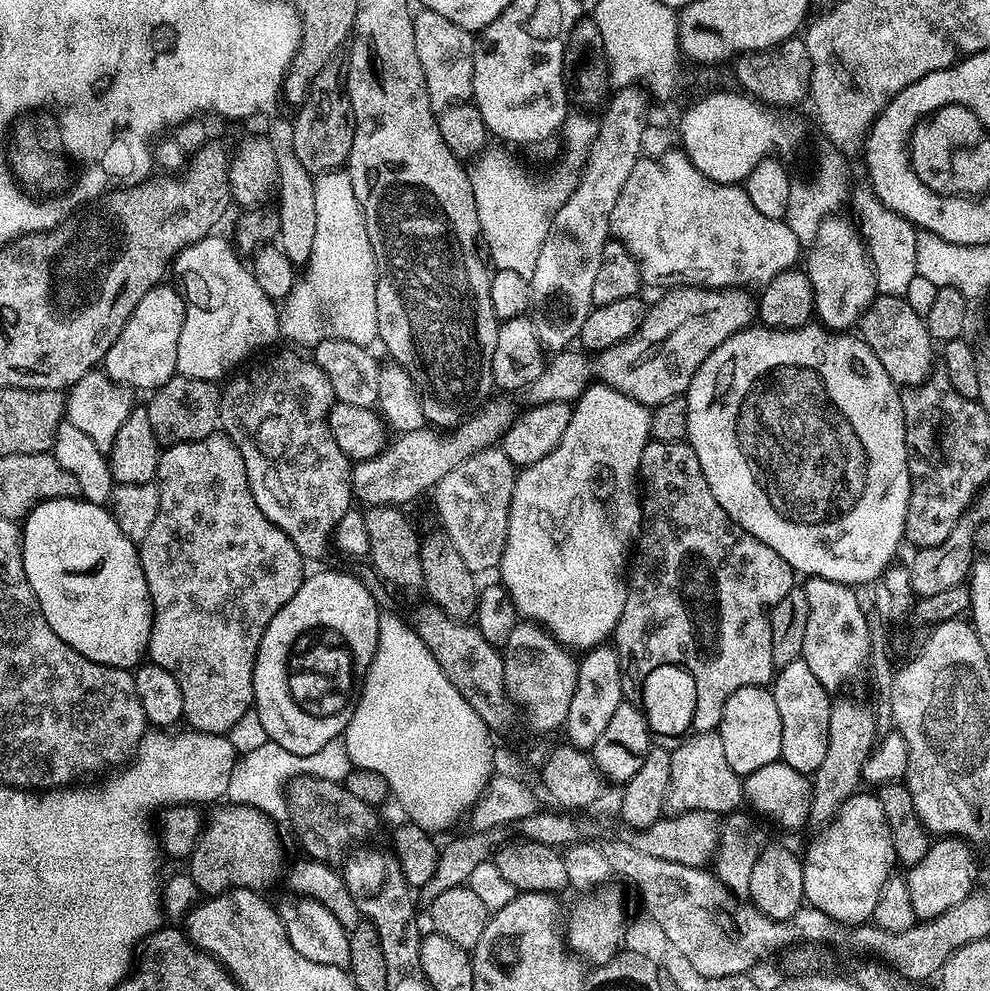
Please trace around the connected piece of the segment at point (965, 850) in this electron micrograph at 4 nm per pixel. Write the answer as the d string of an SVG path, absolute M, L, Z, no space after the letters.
M941 837L928 847L926 855L917 866L907 869L904 879L913 903L915 919L922 922L934 920L950 906L962 903L973 891L974 860L971 847L959 837Z

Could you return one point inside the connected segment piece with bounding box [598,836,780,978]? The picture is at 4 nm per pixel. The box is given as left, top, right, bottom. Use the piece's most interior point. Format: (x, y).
(697, 911)

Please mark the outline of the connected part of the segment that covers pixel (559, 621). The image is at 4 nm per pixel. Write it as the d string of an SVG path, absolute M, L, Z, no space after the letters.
M593 383L580 395L579 400L575 401L570 426L566 426L566 434L562 434L562 442L558 442L558 446L546 458L521 467L516 477L514 494L510 502L506 550L500 559L498 580L512 595L512 605L516 607L517 613L525 621L539 624L545 632L550 633L557 644L569 650L577 650L576 648L587 650L603 645L607 641L604 639L607 636L609 639L615 633L618 618L622 618L622 606L626 606L626 594L628 593L626 569L629 567L630 553L633 551L642 527L642 496L638 491L638 473L642 462L642 450L650 442L651 430L652 418L645 405L628 396L623 396L618 390L608 388L602 383Z

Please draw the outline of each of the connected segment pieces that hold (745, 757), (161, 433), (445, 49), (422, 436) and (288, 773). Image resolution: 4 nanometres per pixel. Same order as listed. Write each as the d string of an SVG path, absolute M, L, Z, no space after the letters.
M751 684L742 686L742 690L734 690L734 694L726 698L726 706L722 706L718 731L722 738L722 751L726 754L726 762L730 762L730 770L734 770L736 776L746 777L762 766L779 761L782 750L782 718L778 718L778 706L774 703L771 687Z
M175 375L161 388L151 393L152 401L146 404L150 414L150 426L154 426L156 442L161 446L194 442L212 435L220 422L221 389L211 380L186 378Z
M421 7L412 17L414 22L414 50L418 50L418 62L422 62L422 74L426 78L426 94L430 94L430 106L437 110L449 108L452 104L462 104L473 99L474 90L474 54L477 41L473 33L462 26L450 22L450 18L442 18L434 10Z
M500 398L504 400L493 399L485 403L479 410L473 411L471 415L460 421L455 428L451 430L441 430L435 426L425 426L418 430L397 435L396 441L391 441L388 447L379 456L371 456L368 460L361 460L353 463L352 466L352 495L357 501L360 500L364 506L379 506L390 504L393 506L408 506L411 500L419 498L423 492L431 493L450 470L462 466L474 454L478 454L487 448L497 447L503 441L508 428L516 421L518 415L517 409L512 409L511 399Z
M343 736L331 739L310 755L294 755L277 743L268 741L264 746L241 755L237 760L238 762L235 761L229 769L225 792L227 799L231 803L250 805L278 822L287 817L286 800L282 795L284 783L291 781L297 775L316 776L323 780L341 783L354 767Z

